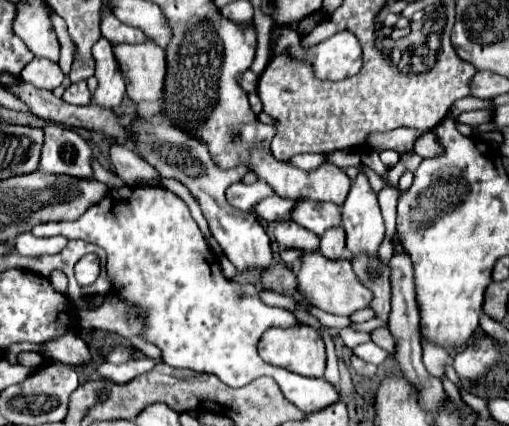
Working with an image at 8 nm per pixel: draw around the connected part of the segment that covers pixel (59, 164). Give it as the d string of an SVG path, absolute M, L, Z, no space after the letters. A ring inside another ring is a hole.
M50 123L42 127L44 143L40 153L40 171L72 177L92 177L92 151L88 143L72 129Z

